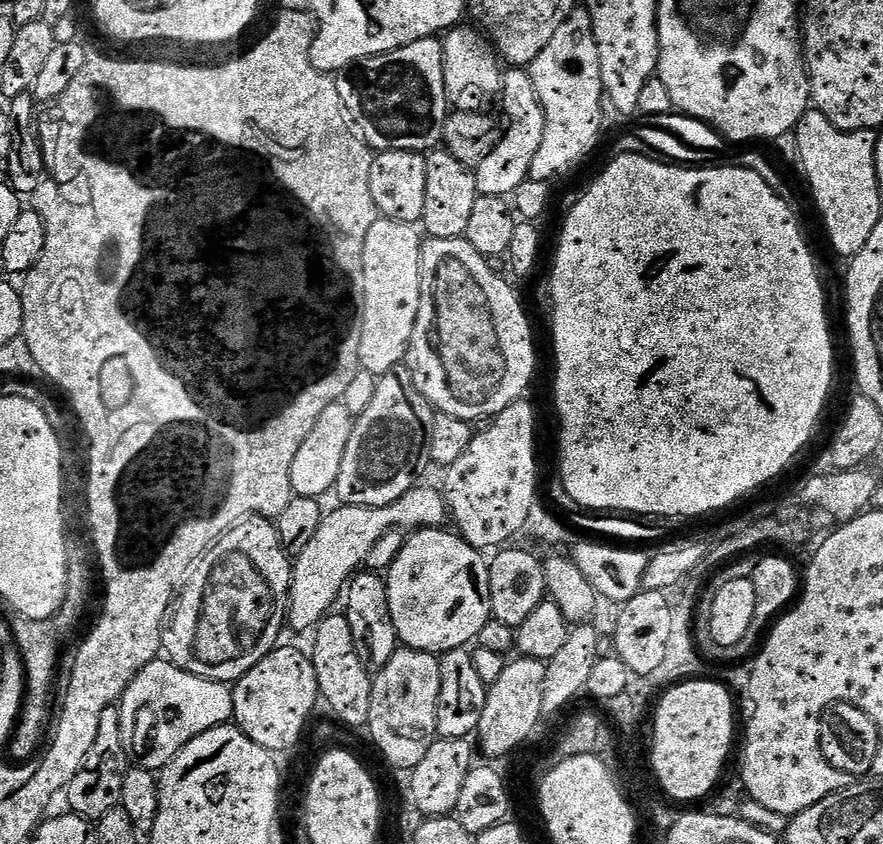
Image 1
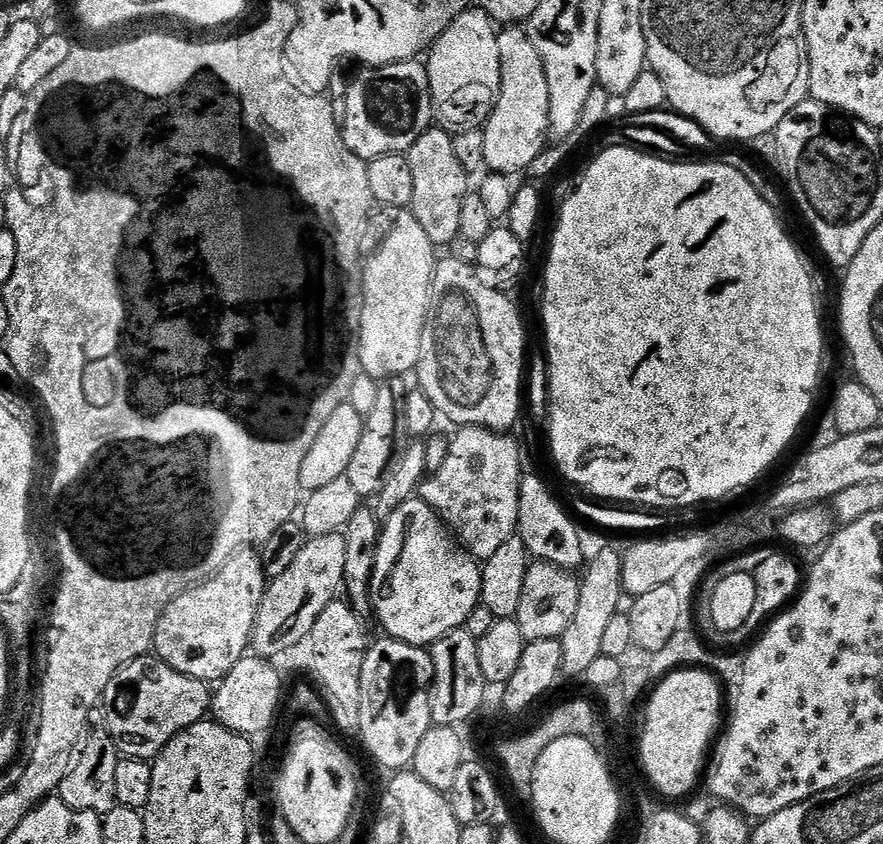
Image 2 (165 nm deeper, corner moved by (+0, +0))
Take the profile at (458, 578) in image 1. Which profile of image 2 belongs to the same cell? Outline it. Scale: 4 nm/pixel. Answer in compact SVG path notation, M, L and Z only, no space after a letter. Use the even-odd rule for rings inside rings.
M419 498L402 502L402 506L398 506L398 510L391 512L383 521L380 529L380 541L372 571L374 614L380 618L381 626L388 631L385 633L391 639L431 646L438 638L450 634L454 629L465 627L475 608L482 604L481 571L476 557L458 543L448 525L441 520L439 512Z

